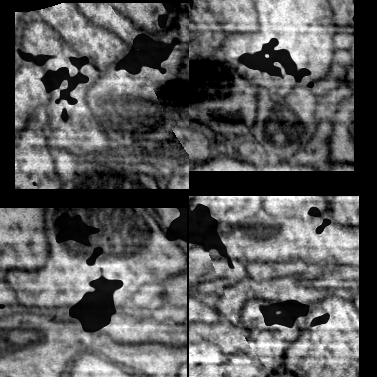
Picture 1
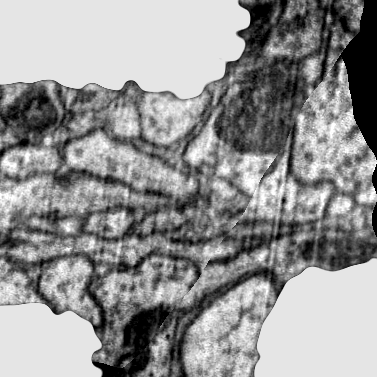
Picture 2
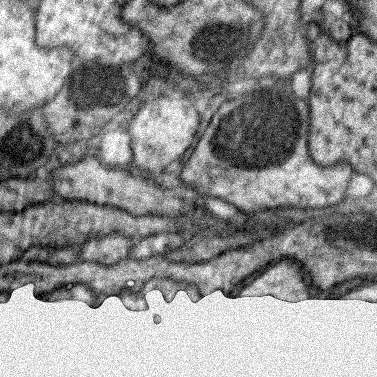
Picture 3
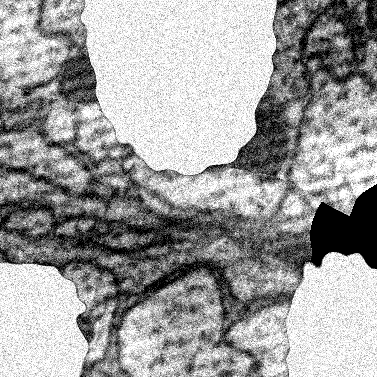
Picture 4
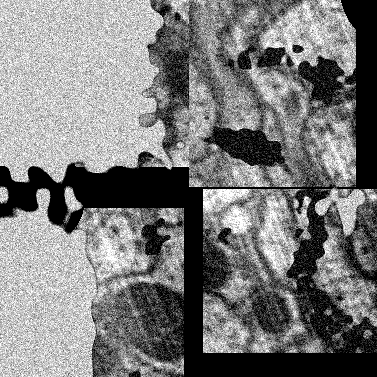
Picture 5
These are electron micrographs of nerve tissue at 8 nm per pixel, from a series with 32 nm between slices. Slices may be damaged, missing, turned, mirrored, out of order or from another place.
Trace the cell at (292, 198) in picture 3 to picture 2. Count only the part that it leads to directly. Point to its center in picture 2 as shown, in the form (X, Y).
(260, 137)

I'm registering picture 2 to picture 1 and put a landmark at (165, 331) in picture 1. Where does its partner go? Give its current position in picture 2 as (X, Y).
(207, 227)

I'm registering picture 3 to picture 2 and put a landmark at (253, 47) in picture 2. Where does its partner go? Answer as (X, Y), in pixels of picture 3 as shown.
(240, 64)

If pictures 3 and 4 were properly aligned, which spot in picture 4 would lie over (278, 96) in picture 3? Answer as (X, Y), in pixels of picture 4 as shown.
(269, 120)

